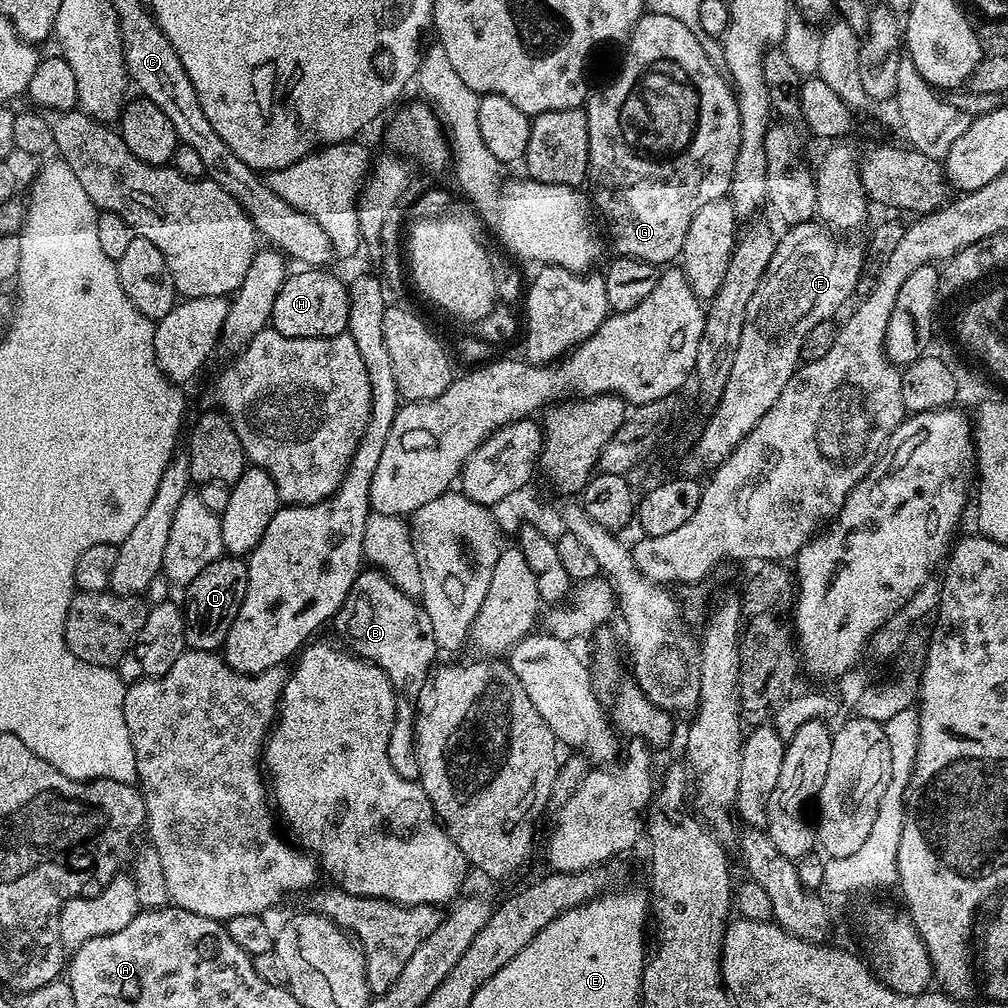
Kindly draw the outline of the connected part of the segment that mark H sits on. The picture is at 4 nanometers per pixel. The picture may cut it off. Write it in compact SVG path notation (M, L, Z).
M308 268L296 271L285 279L282 290L278 290L278 298L274 298L270 327L278 330L278 334L286 334L290 338L330 338L345 335L350 318L348 284L331 276L328 270Z

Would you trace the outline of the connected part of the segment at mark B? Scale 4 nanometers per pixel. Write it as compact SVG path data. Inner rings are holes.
M364 570L354 586L350 586L346 602L342 602L336 611L335 624L337 634L345 640L343 643L347 651L359 656L361 660L377 664L392 683L399 699L396 701L396 721L390 730L388 743L390 766L394 766L402 778L419 781L413 701L428 683L428 677L432 675L437 663L438 649L434 642L434 626L430 626L430 614L426 614L423 603L417 597L398 590L398 586L383 572Z

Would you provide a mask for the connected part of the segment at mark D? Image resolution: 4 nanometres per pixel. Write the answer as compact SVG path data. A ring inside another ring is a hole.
M223 555L219 560L210 562L198 578L186 585L188 601L183 601L184 610L184 642L194 652L214 652L224 647L224 640L230 634L230 626L234 626L234 618L238 618L238 610L242 606L242 598L246 598L248 585L248 566L243 559Z

